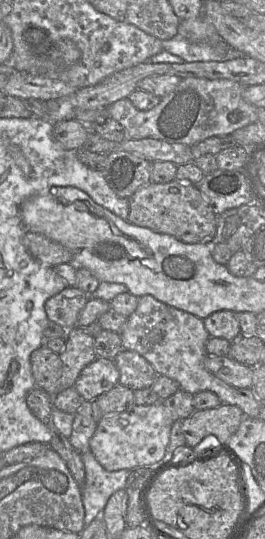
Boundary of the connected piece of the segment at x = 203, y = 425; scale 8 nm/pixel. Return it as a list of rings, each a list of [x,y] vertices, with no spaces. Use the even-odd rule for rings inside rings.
[[[222,403],[216,408],[195,410],[182,421],[186,445],[194,448],[214,435],[227,450],[227,443],[238,430],[245,414],[241,408]]]

